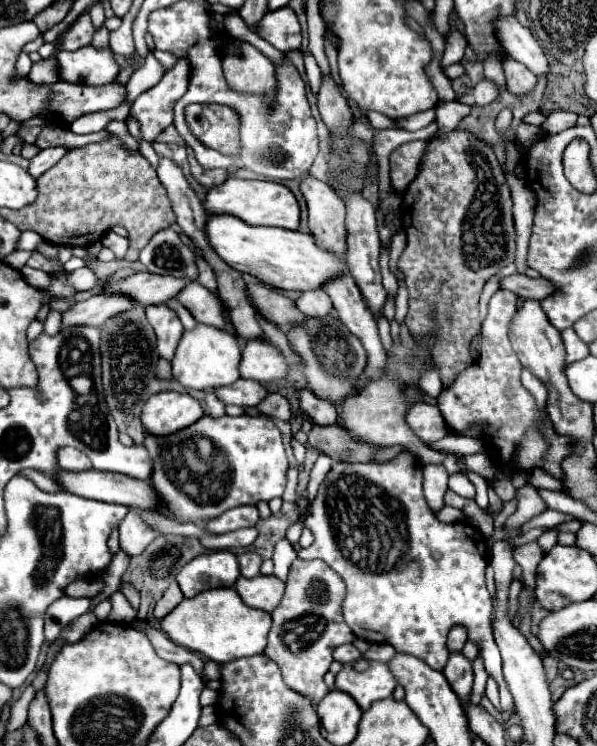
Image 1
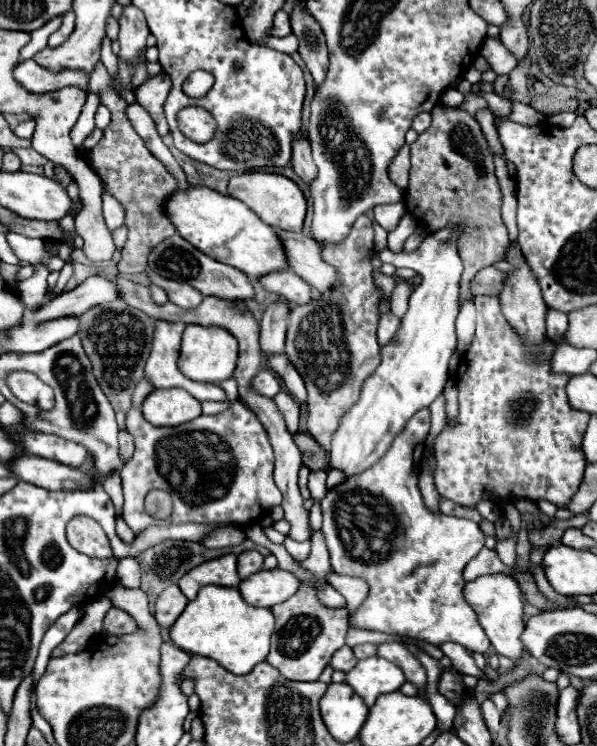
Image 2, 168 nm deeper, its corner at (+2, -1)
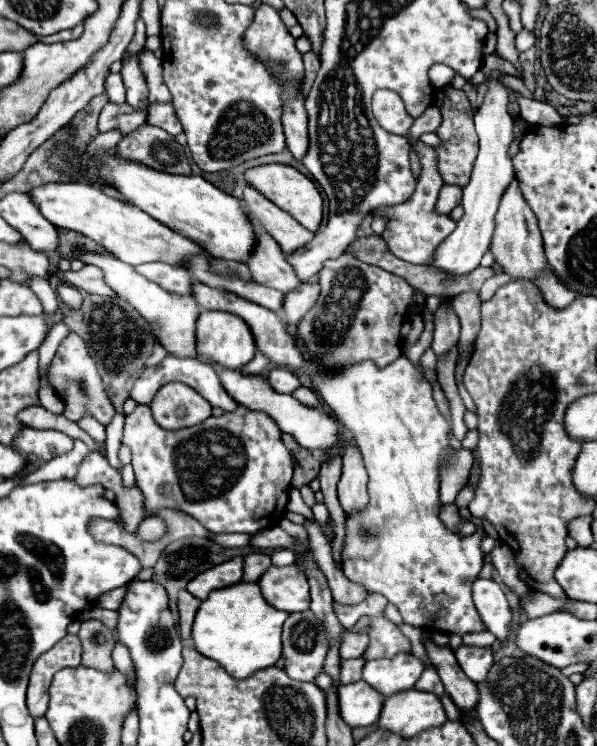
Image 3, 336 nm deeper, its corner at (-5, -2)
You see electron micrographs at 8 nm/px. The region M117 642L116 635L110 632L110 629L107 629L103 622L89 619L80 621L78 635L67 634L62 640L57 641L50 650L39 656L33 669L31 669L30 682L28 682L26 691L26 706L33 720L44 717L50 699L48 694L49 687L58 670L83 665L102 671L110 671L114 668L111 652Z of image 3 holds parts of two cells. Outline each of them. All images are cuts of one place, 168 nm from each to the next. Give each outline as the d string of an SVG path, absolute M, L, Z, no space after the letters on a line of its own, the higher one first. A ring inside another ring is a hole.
M96 619L80 621L78 638L83 647L83 666L102 671L114 668L111 652L118 641L103 622Z
M67 634L35 661L35 665L30 672L30 682L28 682L26 691L26 706L34 721L44 717L45 711L48 708L50 699L48 691L55 673L62 668L75 668L82 665L82 654L83 647L78 635Z

